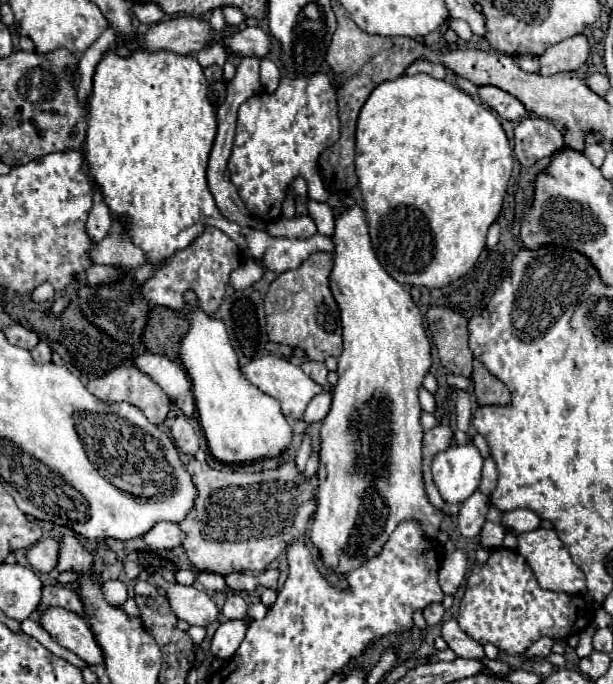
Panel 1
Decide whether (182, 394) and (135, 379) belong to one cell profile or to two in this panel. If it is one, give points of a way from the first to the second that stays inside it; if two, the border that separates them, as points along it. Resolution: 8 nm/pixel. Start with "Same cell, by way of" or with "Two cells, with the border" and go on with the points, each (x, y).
Two cells, with the border (132, 365), (143, 370), (144, 373), (147, 373), (160, 385), (164, 393), (170, 397), (173, 407)

